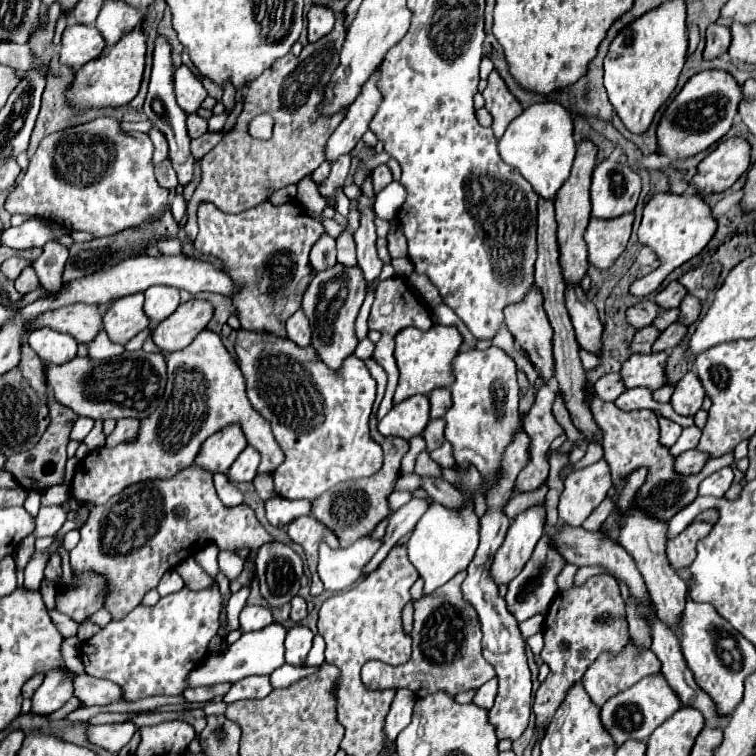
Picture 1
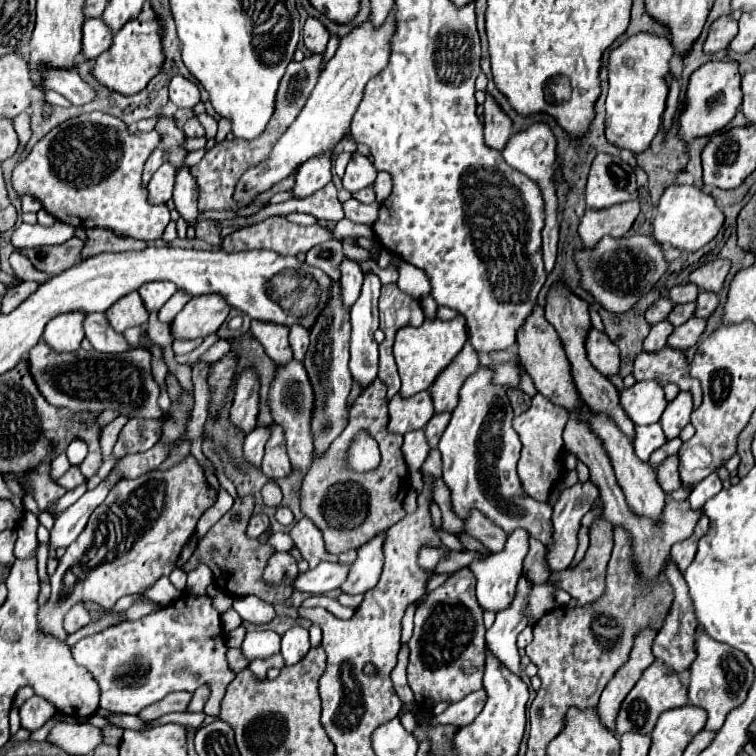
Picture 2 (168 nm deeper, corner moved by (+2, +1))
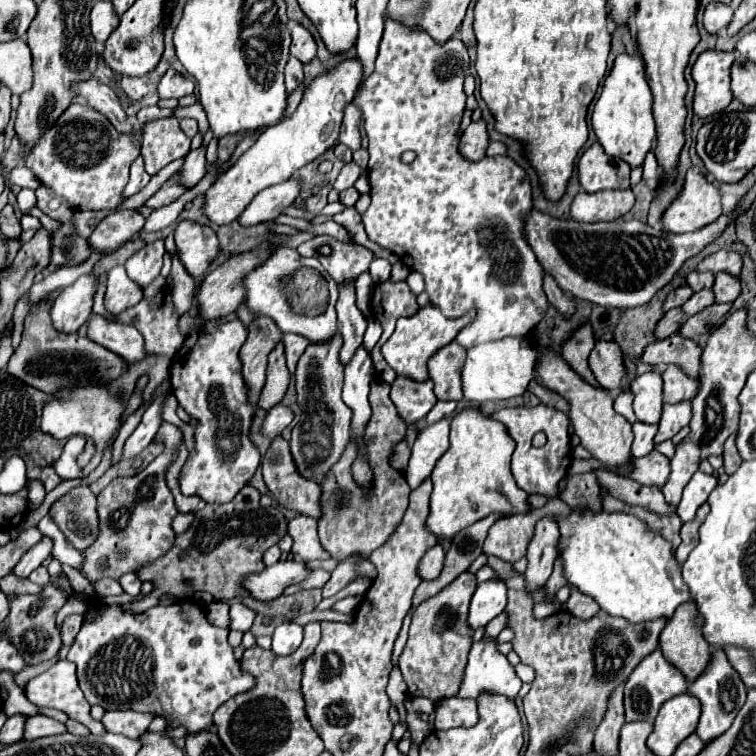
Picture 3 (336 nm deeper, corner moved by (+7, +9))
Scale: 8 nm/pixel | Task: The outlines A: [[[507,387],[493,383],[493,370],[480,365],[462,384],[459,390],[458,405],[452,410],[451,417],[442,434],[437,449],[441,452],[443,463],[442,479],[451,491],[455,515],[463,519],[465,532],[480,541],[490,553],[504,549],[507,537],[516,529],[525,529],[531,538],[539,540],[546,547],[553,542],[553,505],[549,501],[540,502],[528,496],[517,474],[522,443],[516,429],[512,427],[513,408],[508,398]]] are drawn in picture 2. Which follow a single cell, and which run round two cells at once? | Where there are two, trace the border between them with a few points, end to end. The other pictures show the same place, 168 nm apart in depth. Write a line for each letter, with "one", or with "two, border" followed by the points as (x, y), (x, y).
A: two, border (463, 519), (472, 508), (475, 508), (508, 534)

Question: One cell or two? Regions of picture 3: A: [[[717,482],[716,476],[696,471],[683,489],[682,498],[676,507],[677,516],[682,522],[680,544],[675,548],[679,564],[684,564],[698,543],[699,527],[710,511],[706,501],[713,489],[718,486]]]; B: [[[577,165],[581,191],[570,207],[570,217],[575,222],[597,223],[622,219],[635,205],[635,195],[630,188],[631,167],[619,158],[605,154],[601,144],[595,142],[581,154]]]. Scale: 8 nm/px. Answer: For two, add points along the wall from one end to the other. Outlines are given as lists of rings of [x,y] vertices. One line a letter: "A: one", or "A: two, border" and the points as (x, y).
A: two, border (705, 503), (696, 510), (690, 520), (682, 523)
B: two, border (629, 187), (608, 188), (591, 192), (581, 190)

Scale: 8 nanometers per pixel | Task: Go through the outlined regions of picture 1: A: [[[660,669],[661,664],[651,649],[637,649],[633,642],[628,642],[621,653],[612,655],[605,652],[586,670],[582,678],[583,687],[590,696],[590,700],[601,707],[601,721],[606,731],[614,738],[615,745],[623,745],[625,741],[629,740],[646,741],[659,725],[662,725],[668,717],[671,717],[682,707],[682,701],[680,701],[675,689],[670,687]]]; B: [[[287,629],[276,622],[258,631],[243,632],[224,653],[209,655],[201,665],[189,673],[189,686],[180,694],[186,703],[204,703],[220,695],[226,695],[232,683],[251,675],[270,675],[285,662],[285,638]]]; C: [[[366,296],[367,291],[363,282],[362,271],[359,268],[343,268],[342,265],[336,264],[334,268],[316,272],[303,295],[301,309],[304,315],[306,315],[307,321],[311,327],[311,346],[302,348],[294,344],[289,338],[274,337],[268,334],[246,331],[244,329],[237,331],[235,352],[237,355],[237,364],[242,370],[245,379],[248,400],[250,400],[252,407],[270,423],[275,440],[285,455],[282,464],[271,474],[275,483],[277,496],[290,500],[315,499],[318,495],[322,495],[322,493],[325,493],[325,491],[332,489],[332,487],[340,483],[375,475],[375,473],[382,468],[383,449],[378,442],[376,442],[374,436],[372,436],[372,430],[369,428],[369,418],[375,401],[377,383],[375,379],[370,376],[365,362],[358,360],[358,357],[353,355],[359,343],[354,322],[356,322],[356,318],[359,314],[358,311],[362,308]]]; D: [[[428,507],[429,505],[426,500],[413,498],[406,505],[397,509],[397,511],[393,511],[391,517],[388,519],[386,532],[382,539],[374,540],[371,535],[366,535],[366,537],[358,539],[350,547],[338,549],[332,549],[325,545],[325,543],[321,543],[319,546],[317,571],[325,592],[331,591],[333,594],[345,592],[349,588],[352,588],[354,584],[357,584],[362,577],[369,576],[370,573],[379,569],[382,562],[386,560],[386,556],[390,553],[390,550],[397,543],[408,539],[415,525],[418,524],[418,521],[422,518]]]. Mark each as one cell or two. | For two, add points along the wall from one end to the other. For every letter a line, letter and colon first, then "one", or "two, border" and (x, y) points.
A: two, border (660, 673), (655, 672), (640, 678), (627, 688), (614, 694), (601, 708)
B: two, border (230, 684), (219, 683), (212, 686), (199, 685), (188, 687)
C: two, border (310, 347), (317, 354), (317, 357), (334, 371), (352, 355)
D: two, border (381, 539), (378, 548), (363, 565), (361, 569), (362, 576)

